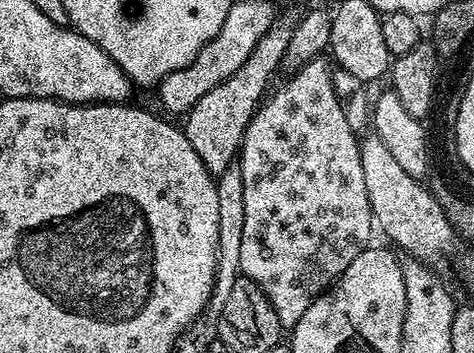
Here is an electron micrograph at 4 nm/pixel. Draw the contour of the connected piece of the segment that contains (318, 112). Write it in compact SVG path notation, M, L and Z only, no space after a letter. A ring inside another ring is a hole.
M315 59L305 62L295 70L296 73L285 85L280 85L271 90L260 102L259 108L252 117L252 121L245 129L243 141L238 152L238 168L242 171L242 196L243 196L243 222L242 222L242 255L240 256L240 272L248 277L266 295L270 307L278 315L281 326L291 327L306 315L306 307L314 303L318 294L323 293L333 281L338 280L342 271L354 263L356 256L369 244L368 236L374 233L372 208L370 199L366 195L366 182L362 175L362 161L360 159L360 144L358 135L350 131L350 123L346 123L346 115L342 115L342 103L338 103L338 95L334 95L332 82L332 69L329 62L324 59Z

